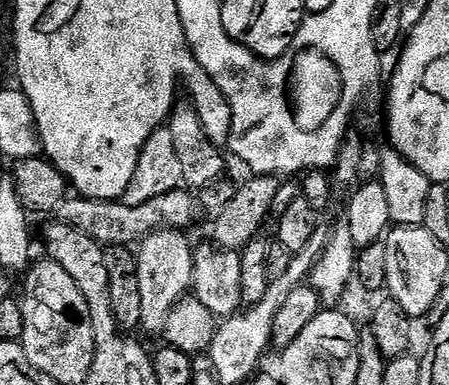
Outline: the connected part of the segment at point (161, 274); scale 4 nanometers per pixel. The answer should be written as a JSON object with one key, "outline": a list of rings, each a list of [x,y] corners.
{"outline":[[[166,228],[145,239],[137,247],[138,279],[140,280],[140,312],[143,331],[161,335],[166,329],[166,321],[181,298],[191,293],[194,284],[195,247],[178,228]]]}

